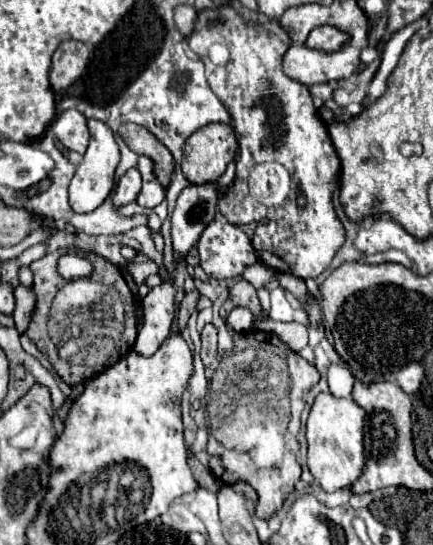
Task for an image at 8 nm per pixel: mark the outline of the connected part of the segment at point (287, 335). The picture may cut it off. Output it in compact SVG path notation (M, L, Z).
M266 318L255 321L252 331L261 330L275 333L283 343L287 343L292 351L299 352L308 345L308 328L300 323L283 323Z

